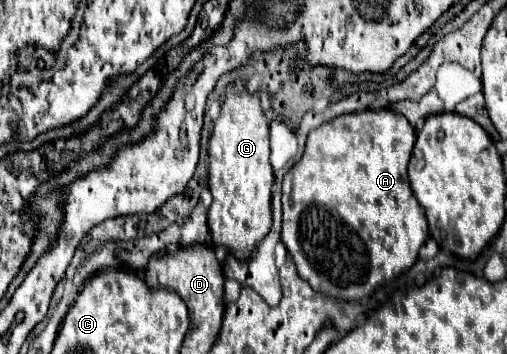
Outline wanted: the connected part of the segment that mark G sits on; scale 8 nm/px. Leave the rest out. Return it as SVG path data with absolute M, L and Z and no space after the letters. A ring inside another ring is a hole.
M228 86L226 100L222 104L222 112L218 120L214 122L214 134L210 138L208 146L208 190L212 194L212 206L208 208L208 228L212 236L212 244L220 244L228 248L230 254L234 254L238 260L244 260L244 256L252 254L252 248L268 234L268 228L272 224L272 166L270 166L270 136L268 136L268 118L264 116L260 108L260 100L248 92L234 92L234 86Z

